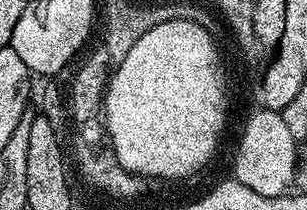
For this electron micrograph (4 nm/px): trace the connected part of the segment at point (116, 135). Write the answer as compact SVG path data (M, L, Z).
M192 17L175 18L167 20L165 23L155 24L149 31L140 36L135 41L135 46L131 48L123 62L113 70L108 79L108 89L105 91L103 103L103 117L105 116L105 126L109 129L107 133L108 141L111 143L115 156L118 158L120 169L131 174L139 174L145 178L165 180L165 178L185 178L188 174L193 174L196 170L201 170L213 158L213 153L217 150L217 141L221 138L221 130L226 129L227 122L219 120L219 96L217 95L217 66L219 58L213 55L213 38L200 26L193 22Z

